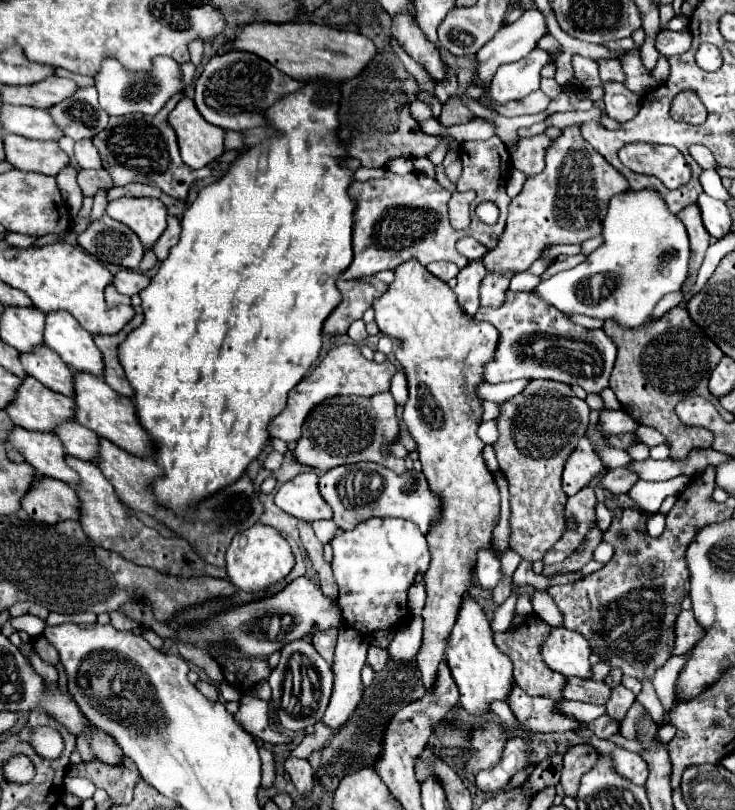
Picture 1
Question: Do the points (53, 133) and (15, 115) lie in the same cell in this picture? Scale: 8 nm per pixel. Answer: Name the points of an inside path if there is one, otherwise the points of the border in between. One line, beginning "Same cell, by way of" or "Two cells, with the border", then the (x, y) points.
Same cell, by way of (29, 130)

